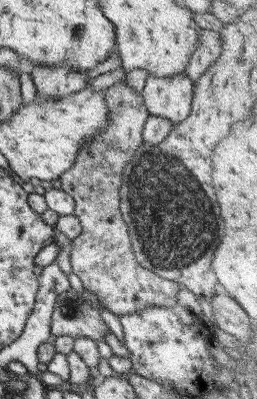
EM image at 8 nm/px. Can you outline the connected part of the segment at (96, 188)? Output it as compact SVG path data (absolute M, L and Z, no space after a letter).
M126 79L111 85L104 91L104 95L106 95L105 103L108 109L108 126L104 129L104 134L99 134L89 140L82 147L80 154L76 155L75 163L58 177L61 181L61 190L75 200L73 216L77 217L82 226L81 233L72 239L69 253L72 272L82 280L84 289L98 295L97 299L100 304L118 317L138 312L147 306L175 306L180 289L179 283L157 276L136 260L128 226L120 212L119 188L122 184L122 177L129 166L130 159L136 155L138 147L144 142L142 131L150 113L145 107L143 95L131 89Z

